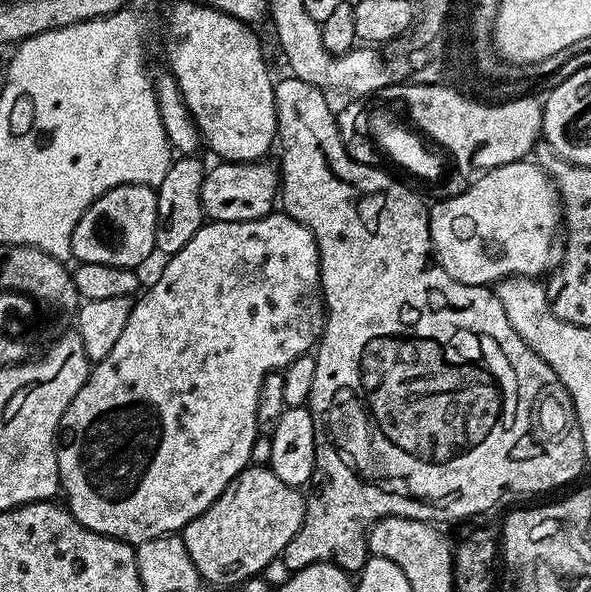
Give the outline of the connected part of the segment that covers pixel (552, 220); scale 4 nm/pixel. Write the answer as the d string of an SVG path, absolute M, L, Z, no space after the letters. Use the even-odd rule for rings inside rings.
M521 160L485 170L473 186L453 198L444 198L428 215L435 261L454 280L471 286L491 287L502 278L523 276L536 278L553 269L552 241L558 238L562 226L562 206L552 185L552 179L535 161Z

